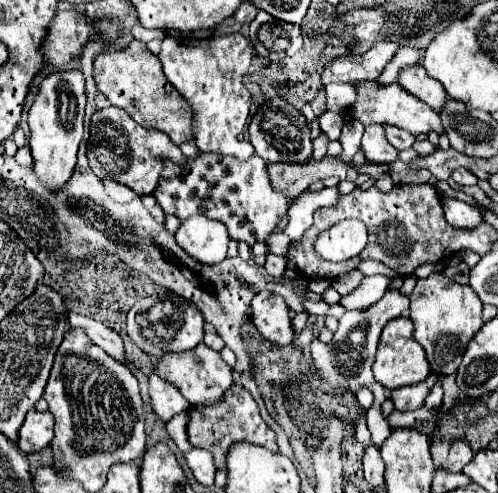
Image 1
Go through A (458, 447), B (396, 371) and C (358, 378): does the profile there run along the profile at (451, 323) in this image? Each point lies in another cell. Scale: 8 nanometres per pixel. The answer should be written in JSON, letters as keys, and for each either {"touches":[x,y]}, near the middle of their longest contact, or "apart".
{"A":"apart","B":{"touches":[418,342]},"C":{"touches":[408,304]}}

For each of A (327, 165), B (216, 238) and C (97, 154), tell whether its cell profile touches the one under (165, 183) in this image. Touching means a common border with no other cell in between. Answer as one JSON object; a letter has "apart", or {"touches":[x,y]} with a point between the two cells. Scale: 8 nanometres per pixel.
{"A":{"touches":[274,189]},"B":{"touches":[213,219]},"C":{"touches":[163,168]}}

